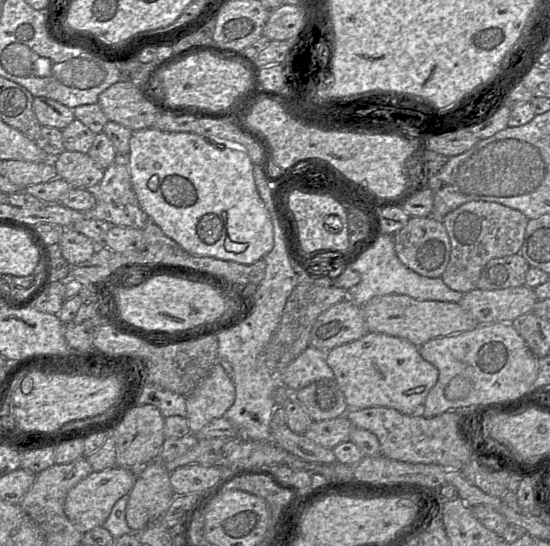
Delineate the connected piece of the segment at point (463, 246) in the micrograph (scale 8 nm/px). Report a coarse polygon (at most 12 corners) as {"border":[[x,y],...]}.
{"border":[[470,201],[442,219],[450,259],[441,279],[476,288],[484,266],[517,254],[529,219]]}

